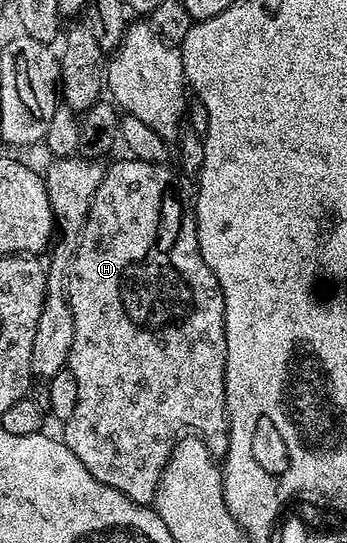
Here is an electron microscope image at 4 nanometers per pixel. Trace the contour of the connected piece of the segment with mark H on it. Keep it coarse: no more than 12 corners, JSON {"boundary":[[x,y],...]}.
{"boundary":[[105,169],[66,291],[62,441],[147,506],[228,451],[226,320],[194,198]]}

